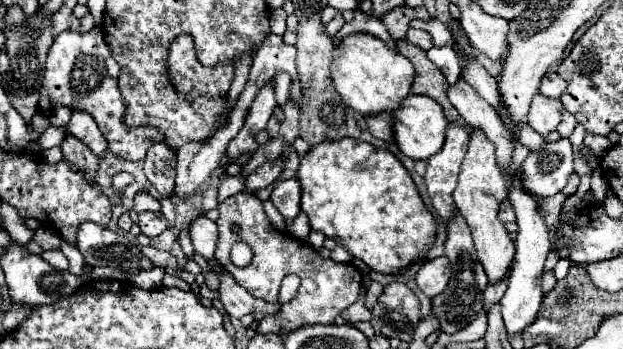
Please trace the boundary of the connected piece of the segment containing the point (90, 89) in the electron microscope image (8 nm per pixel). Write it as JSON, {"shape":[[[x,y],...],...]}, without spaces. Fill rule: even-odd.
{"shape":[[[99,26],[85,34],[65,30],[53,40],[53,46],[49,48],[39,108],[45,114],[53,112],[57,104],[87,110],[97,122],[99,130],[103,132],[109,148],[123,160],[139,162],[145,158],[147,150],[153,144],[165,142],[165,136],[159,132],[159,128],[153,128],[153,126],[137,126],[137,128],[125,126],[127,104],[119,92],[117,80],[119,80],[119,64],[111,56],[111,50],[105,44],[103,30]]]}

